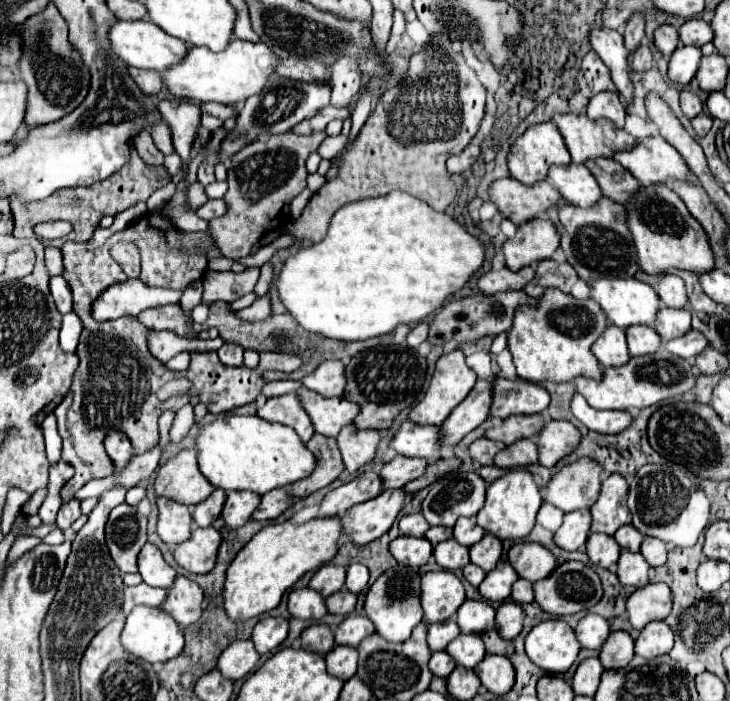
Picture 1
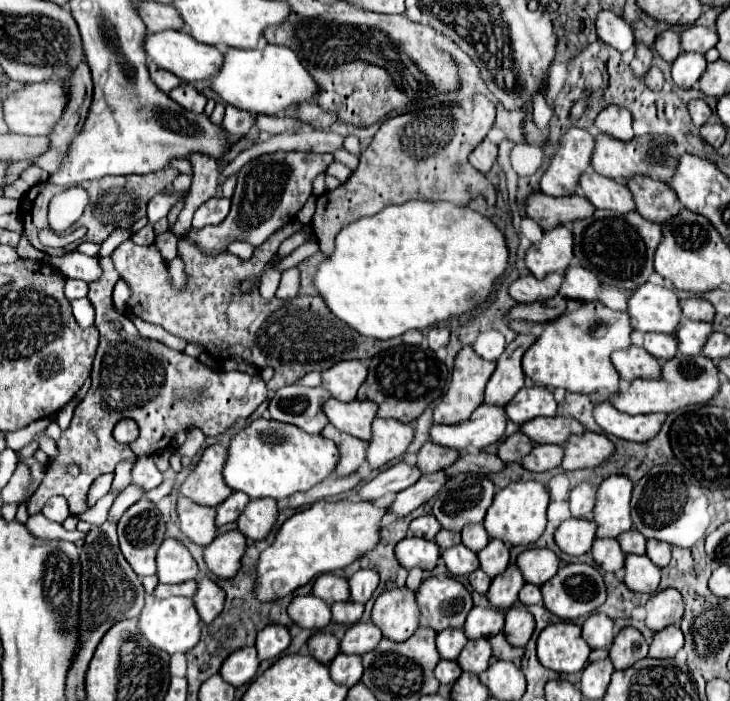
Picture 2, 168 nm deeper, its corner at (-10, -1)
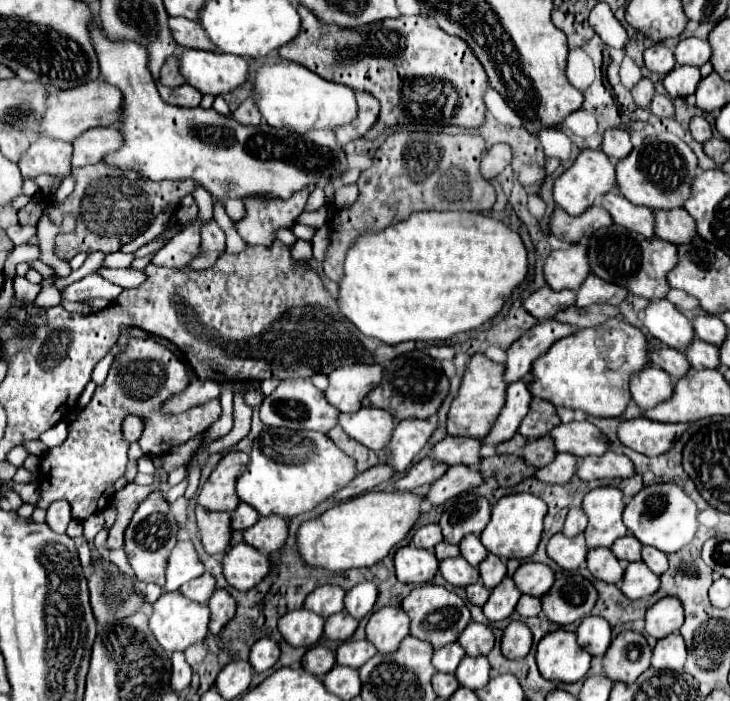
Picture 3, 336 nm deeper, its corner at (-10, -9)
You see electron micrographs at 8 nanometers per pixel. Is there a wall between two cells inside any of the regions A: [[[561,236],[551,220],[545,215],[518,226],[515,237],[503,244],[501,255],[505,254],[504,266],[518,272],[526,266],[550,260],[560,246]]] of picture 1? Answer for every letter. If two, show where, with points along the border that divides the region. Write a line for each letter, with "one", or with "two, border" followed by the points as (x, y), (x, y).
A: one

